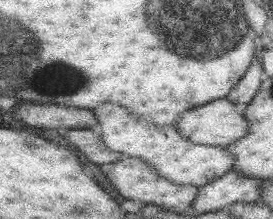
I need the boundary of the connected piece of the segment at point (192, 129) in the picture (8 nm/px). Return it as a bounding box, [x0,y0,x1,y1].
[176,99,252,147]

